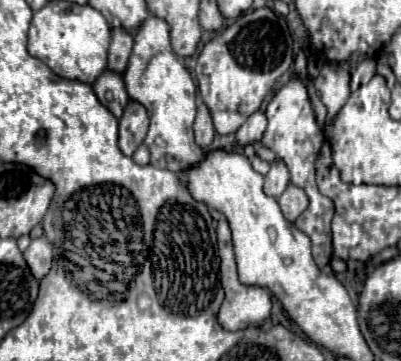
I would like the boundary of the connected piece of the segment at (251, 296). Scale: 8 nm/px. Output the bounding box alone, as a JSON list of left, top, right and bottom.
[218,218,272,330]

